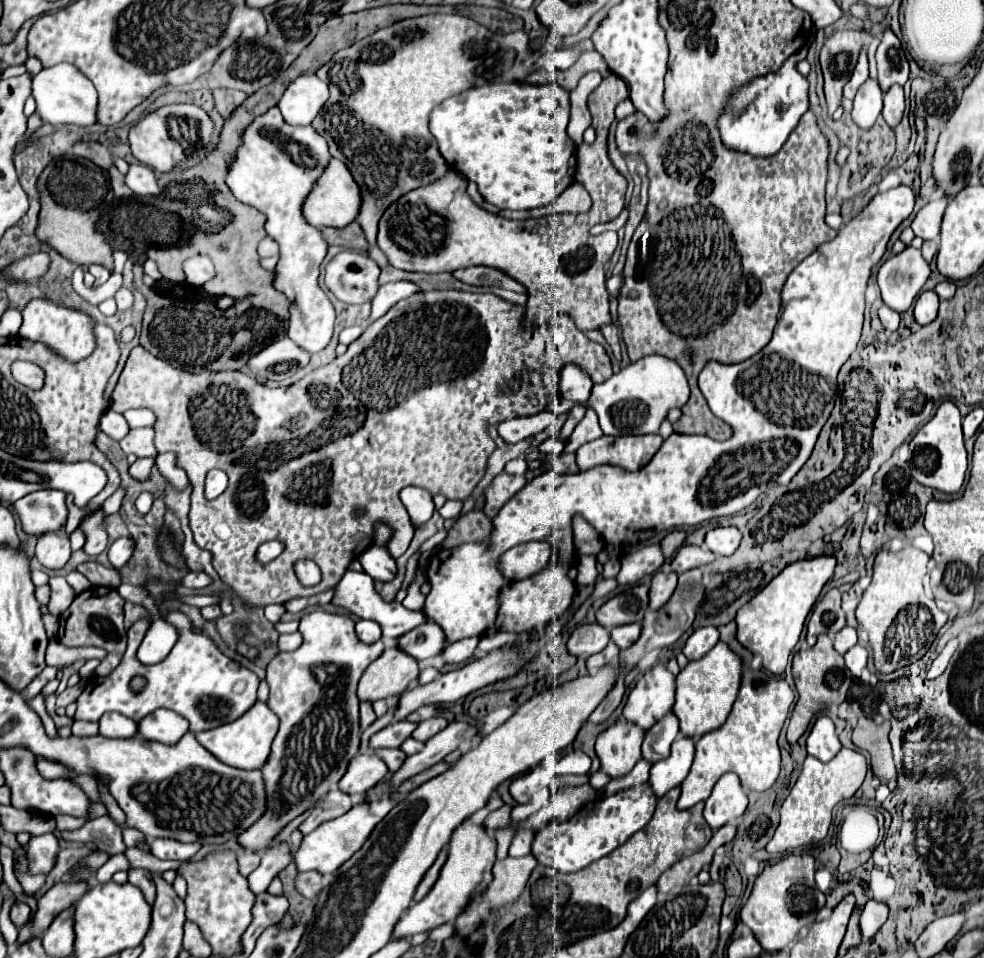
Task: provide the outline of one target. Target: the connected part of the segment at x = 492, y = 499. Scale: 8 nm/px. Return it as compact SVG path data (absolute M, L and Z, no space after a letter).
M506 472L498 474L494 482L486 488L486 504L484 504L484 514L488 518L494 518L498 510L526 484L524 476L510 476Z

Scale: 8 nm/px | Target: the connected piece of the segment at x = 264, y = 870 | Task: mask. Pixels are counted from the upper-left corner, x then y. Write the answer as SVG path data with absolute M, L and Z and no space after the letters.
M282 840L276 846L272 846L270 850L264 852L260 866L248 876L250 882L250 890L254 894L266 892L266 888L270 886L270 882L292 862L292 850L290 850L290 842Z

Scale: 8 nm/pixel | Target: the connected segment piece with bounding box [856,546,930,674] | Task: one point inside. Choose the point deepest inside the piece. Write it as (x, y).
(898, 581)

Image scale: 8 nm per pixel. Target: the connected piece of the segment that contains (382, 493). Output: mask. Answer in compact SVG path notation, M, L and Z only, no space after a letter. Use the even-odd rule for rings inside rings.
M460 290L418 292L418 296L410 296L406 300L400 300L382 318L374 320L362 332L362 336L356 338L348 346L348 350L342 356L336 356L330 364L312 370L308 376L304 376L302 380L294 382L288 388L266 388L264 384L258 384L254 378L248 378L246 374L242 374L238 370L230 370L230 372L210 372L210 370L206 370L206 372L200 372L200 374L190 374L190 372L172 368L166 360L152 356L142 346L134 346L128 360L126 360L126 364L124 364L124 370L118 378L118 384L116 384L116 388L110 396L110 410L124 412L128 408L148 408L156 414L154 446L156 446L158 452L168 452L168 450L176 452L178 464L186 470L186 474L190 478L190 484L192 484L190 530L194 534L194 542L200 548L204 548L212 554L212 566L218 572L220 580L224 584L228 584L242 598L242 602L246 602L246 606L284 604L284 602L290 602L294 598L314 596L314 594L326 592L332 586L336 586L338 580L342 578L342 574L346 572L348 564L354 560L354 556L360 556L374 542L374 526L376 524L390 524L392 542L388 542L386 548L388 548L392 558L400 558L410 546L410 540L414 536L414 528L410 528L410 520L404 518L404 508L402 508L402 502L398 498L398 492L406 486L422 486L422 488L430 490L432 494L444 494L450 500L466 500L472 494L472 490L476 488L476 484L480 482L480 478L484 476L486 462L488 462L490 454L496 450L496 444L488 434L488 426L498 426L502 420L514 418L514 414L532 416L532 414L538 414L538 412L546 410L548 402L554 396L558 396L558 388L550 388L550 380L558 380L560 370L566 364L580 366L586 374L590 374L594 384L600 384L600 382L604 382L612 376L612 364L610 364L610 358L608 358L606 350L600 344L596 344L588 338L584 340L584 334L574 326L574 322L568 316L554 318L554 322L548 330L528 330L528 328L522 326L522 320L524 320L524 308L522 306L510 304L510 302L506 302L506 300L502 300L494 294L472 294L472 292L460 292ZM414 362L418 364L418 368L410 368ZM510 380L520 380L522 384L518 388L506 390L506 384ZM410 382L430 382L430 384L418 386L416 390L412 390ZM212 468L224 470L228 474L230 482L228 482L228 488L216 500L206 500L204 498L204 478L206 478L206 472L212 470ZM306 468L308 468L308 484L298 480L298 478L304 478L302 474L304 474ZM358 508L362 508L362 514L356 514ZM334 524L344 526L344 534L340 538L334 538L334 534L332 534ZM268 540L286 542L286 550L276 560L272 560L268 564L260 564L256 560L256 548L262 542L268 542ZM300 558L312 558L322 568L322 582L320 584L316 584L312 588L304 588L296 580L292 566Z

